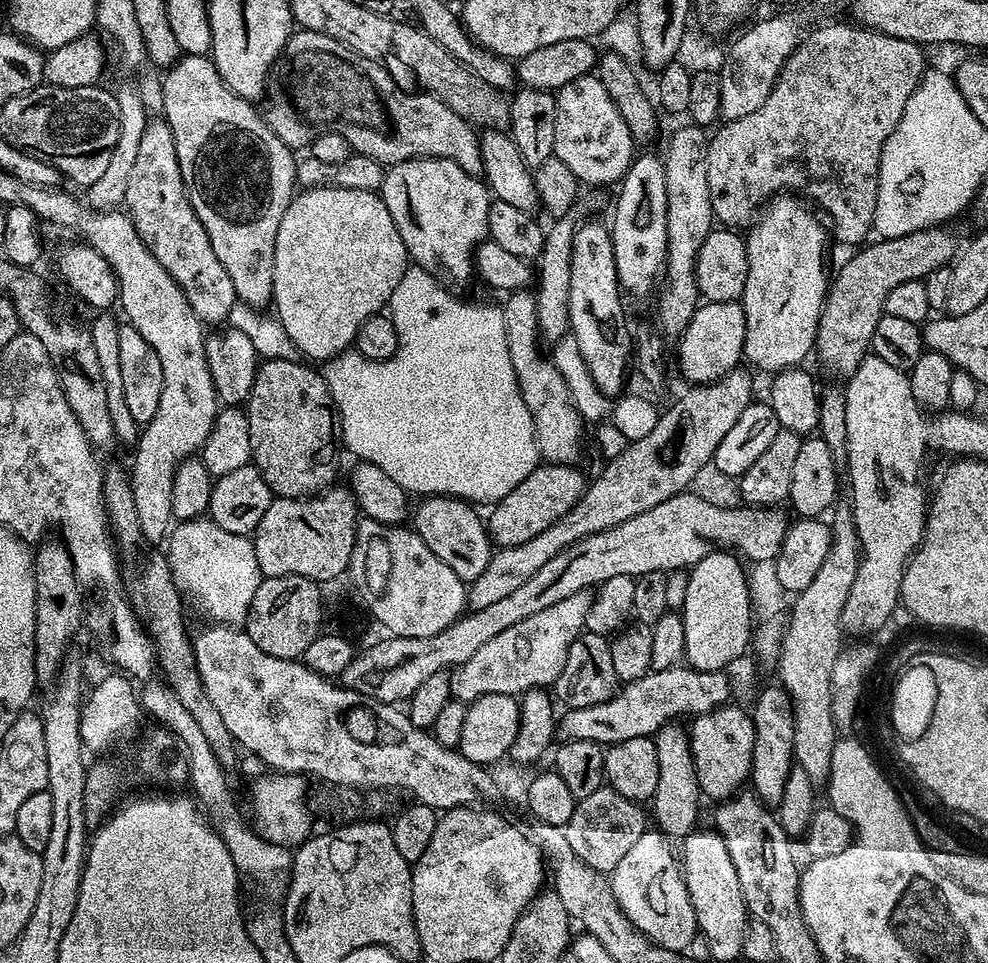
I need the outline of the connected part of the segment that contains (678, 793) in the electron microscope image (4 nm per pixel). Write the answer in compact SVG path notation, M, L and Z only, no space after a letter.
M665 724L654 737L658 750L658 790L654 790L650 807L656 815L655 827L668 838L683 838L697 827L696 815L700 812L702 801L700 783L692 761L692 741L689 733L685 729L683 732L677 724Z

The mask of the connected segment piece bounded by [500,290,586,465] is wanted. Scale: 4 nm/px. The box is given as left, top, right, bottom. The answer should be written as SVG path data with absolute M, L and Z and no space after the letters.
M532 290L510 292L503 300L500 313L502 326L506 330L506 346L510 350L510 362L516 371L516 380L520 383L522 402L526 402L534 422L536 451L549 464L575 465L580 456L580 443L584 440L586 421L576 409L562 374L551 359L540 353L542 337L538 326L536 293Z

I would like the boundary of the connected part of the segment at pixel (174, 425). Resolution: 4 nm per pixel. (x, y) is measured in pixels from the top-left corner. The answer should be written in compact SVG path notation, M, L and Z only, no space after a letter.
M21 184L18 190L18 205L29 207L40 222L49 220L60 228L69 228L77 232L79 239L88 247L98 250L114 270L118 281L118 304L124 307L127 323L150 342L154 354L158 354L158 362L162 362L162 398L158 402L158 410L149 424L143 425L138 439L134 445L136 457L130 467L130 479L134 490L134 507L138 510L138 522L142 525L142 534L150 542L163 541L169 535L174 524L172 515L172 487L174 486L174 474L176 468L183 460L189 459L193 454L203 449L206 438L216 421L218 411L218 399L215 384L211 380L210 366L207 365L207 346L205 344L206 328L200 323L200 319L194 314L190 302L186 302L184 291L162 270L158 258L150 254L144 240L134 230L134 222L123 211L101 210L93 208L91 204L63 192L63 187L37 188L34 184Z

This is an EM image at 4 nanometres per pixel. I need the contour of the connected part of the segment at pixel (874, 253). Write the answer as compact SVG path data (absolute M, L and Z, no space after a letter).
M948 226L920 228L905 236L890 236L877 241L877 244L869 243L853 251L856 253L841 266L824 297L816 327L814 356L832 376L851 378L869 355L874 326L878 326L884 315L886 294L890 294L894 286L902 286L902 282L923 281L934 270L949 267L958 255L956 236Z

